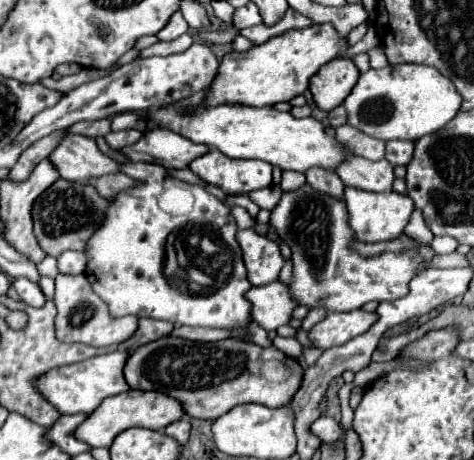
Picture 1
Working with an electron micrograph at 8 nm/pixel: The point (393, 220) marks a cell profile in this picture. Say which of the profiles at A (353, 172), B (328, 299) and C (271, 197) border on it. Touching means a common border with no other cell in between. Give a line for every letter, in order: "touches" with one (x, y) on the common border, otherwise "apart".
A: touches (368, 191)
B: touches (347, 219)
C: apart

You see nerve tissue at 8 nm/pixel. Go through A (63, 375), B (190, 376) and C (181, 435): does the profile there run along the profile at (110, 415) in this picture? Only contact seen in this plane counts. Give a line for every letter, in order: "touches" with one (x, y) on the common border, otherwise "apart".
A: touches (106, 397)
B: touches (164, 394)
C: touches (173, 422)

